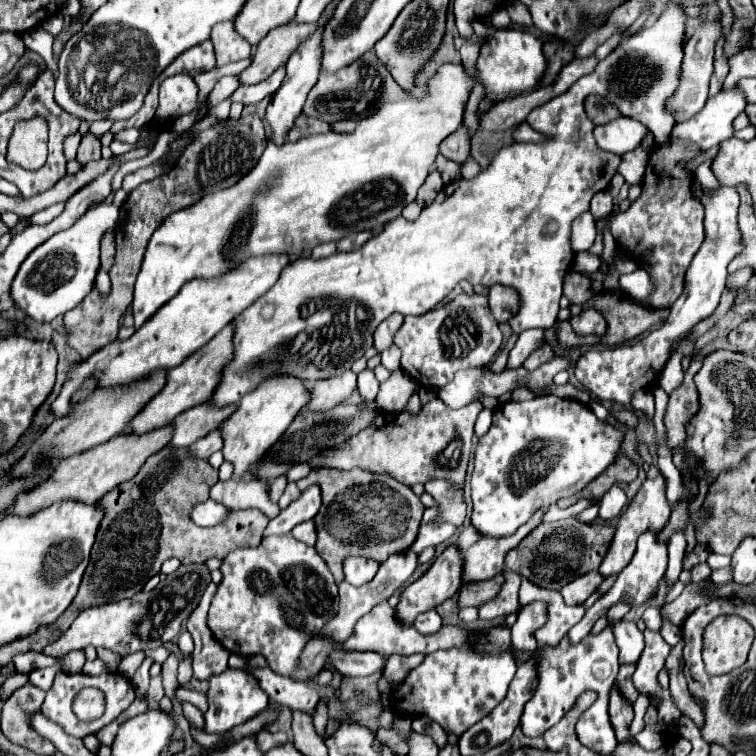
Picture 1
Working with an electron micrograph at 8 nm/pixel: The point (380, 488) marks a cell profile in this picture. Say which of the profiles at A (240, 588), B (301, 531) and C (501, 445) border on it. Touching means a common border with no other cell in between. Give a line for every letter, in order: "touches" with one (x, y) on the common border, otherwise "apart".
A: touches (327, 565)
B: touches (315, 532)
C: apart

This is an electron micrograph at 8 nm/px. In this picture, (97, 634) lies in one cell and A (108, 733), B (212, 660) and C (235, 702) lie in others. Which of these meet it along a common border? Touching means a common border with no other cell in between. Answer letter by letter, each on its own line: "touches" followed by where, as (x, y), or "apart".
A: apart
B: touches (199, 601)
C: apart

